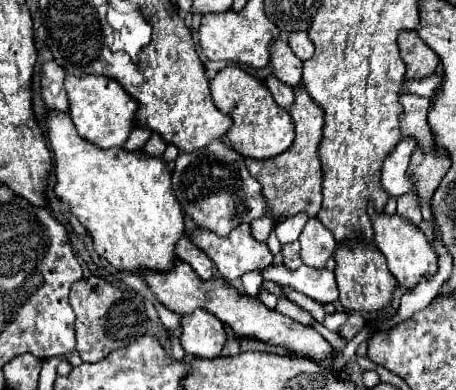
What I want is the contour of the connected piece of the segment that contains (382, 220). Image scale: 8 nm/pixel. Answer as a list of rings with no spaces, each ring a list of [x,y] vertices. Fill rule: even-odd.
[[[385,213],[385,215],[371,215],[371,225],[375,233],[373,237],[375,247],[385,255],[389,271],[393,273],[399,285],[403,285],[405,289],[413,289],[423,277],[431,277],[433,273],[437,273],[437,255],[433,247],[429,245],[425,235],[409,221],[401,219],[399,215]]]

